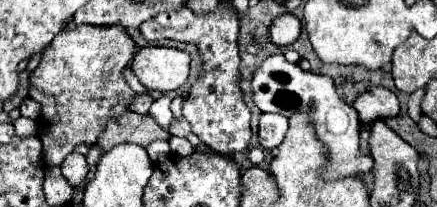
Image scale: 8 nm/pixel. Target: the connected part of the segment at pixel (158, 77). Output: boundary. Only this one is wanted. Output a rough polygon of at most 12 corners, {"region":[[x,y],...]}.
{"region":[[142,47],[130,67],[148,89],[186,83],[190,53]]}

